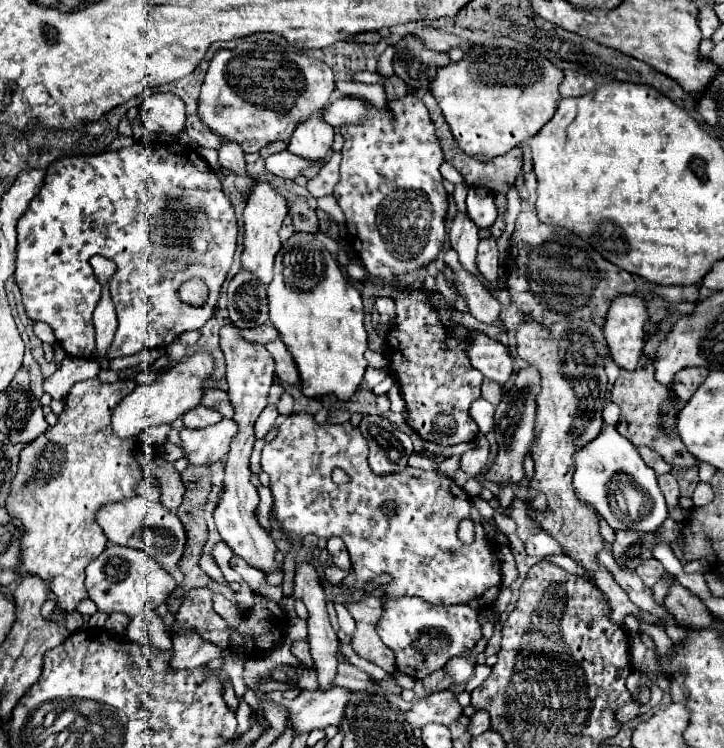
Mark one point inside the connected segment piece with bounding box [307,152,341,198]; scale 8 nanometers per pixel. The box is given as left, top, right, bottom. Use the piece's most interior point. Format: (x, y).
(322, 185)

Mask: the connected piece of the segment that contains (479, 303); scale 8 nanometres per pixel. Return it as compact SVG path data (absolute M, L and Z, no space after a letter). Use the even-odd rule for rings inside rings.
M455 250L445 252L445 264L451 266L453 272L455 272L455 288L467 300L469 312L479 322L495 326L499 322L499 300L481 284L479 278L467 274L461 268Z

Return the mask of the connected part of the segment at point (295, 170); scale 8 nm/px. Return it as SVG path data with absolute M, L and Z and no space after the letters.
M287 150L283 152L277 152L273 156L267 158L265 162L267 170L273 172L275 176L281 176L281 178L297 178L303 170L307 168L313 168L313 166L319 166L319 170L325 166L323 160L315 160L315 162L307 162L305 158L299 158Z

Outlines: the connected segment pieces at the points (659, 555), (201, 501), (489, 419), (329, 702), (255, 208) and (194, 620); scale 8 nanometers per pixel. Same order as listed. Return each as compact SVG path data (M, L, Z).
M663 542L655 544L655 548L653 548L653 556L665 566L665 570L667 570L669 574L679 576L679 578L681 578L681 574L685 574L685 572L683 572L683 564L681 564L679 558L673 554L673 550L671 550L669 544L663 544Z
M191 466L191 468L187 468L187 470L181 472L181 480L183 480L187 492L185 492L185 496L183 496L183 504L181 504L179 510L177 510L177 516L179 516L179 520L183 522L185 530L187 530L187 548L185 548L185 554L183 554L181 562L179 562L179 568L181 568L181 572L185 574L187 580L197 580L197 582L191 582L191 584L187 584L187 582L181 584L181 588L191 590L191 588L195 588L195 586L201 586L201 582L209 584L209 578L207 578L207 576L205 576L205 580L203 580L203 570L201 570L201 566L199 566L199 558L201 558L203 546L205 546L205 542L207 542L207 524L205 524L205 520L203 520L203 512L205 512L207 496L209 496L209 492L211 492L211 466Z
M477 398L471 404L471 418L477 422L479 432L487 434L493 426L493 414L495 414L495 406L483 398Z
M333 686L331 690L301 692L291 702L279 691L268 694L257 691L256 695L263 702L273 700L287 706L289 720L293 722L295 732L311 732L315 728L325 728L331 724L339 726L353 692L341 686Z
M257 182L251 190L251 196L247 200L243 222L245 222L245 250L241 256L241 268L251 270L263 284L269 284L273 278L273 260L275 254L281 250L281 238L279 230L283 226L283 220L289 212L285 196L277 192L277 188L271 182Z
M195 588L185 594L185 600L177 612L177 622L171 628L173 632L195 628L205 640L229 648L229 626L213 610L213 592L209 588Z

